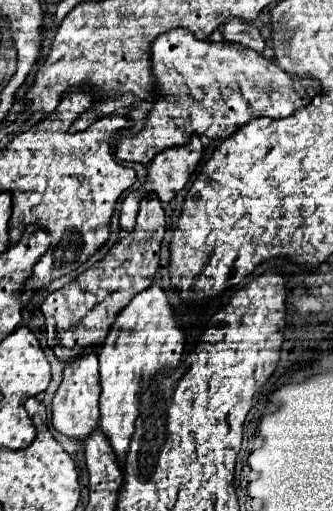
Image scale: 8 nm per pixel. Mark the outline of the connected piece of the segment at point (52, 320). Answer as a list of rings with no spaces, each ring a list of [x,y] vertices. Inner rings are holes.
[[[155,194],[143,198],[139,220],[143,220],[143,224],[139,224],[131,232],[133,244],[117,242],[101,262],[97,262],[93,268],[85,270],[79,278],[75,278],[57,292],[51,292],[45,298],[41,312],[45,314],[47,326],[55,328],[59,346],[65,348],[103,346],[109,334],[109,326],[113,326],[113,318],[117,318],[117,314],[125,308],[125,304],[131,302],[135,294],[147,290],[153,284],[153,278],[159,268],[159,248],[165,234],[165,214]]]

